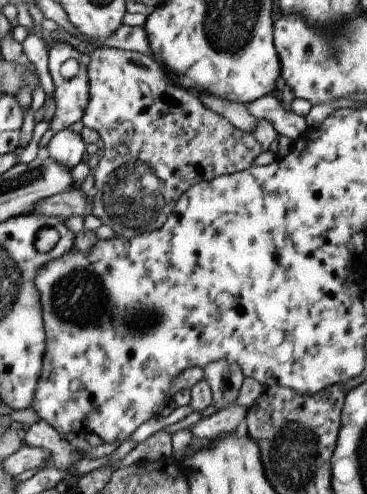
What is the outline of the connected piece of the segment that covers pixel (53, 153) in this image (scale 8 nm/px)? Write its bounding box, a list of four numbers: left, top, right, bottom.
[44,129,87,170]

